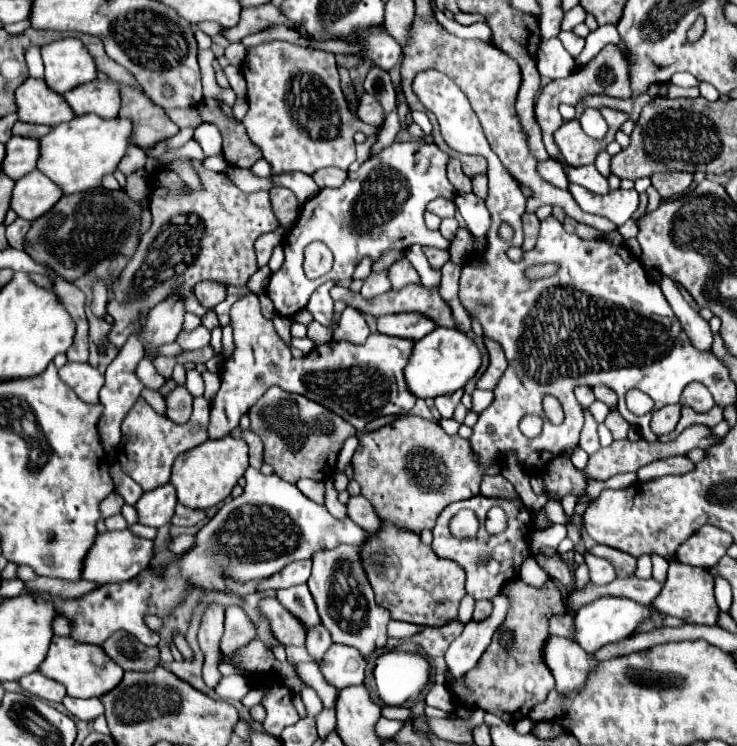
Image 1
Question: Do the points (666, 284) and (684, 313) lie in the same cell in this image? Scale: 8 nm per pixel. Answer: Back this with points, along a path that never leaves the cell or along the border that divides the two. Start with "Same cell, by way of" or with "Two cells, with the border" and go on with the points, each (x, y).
Same cell, by way of (674, 299)

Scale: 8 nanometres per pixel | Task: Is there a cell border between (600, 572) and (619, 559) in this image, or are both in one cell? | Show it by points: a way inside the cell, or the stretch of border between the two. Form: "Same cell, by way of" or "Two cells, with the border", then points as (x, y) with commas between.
Two cells, with the border (586, 554), (595, 554), (601, 557), (605, 557), (605, 559), (608, 559), (615, 566), (616, 577)

